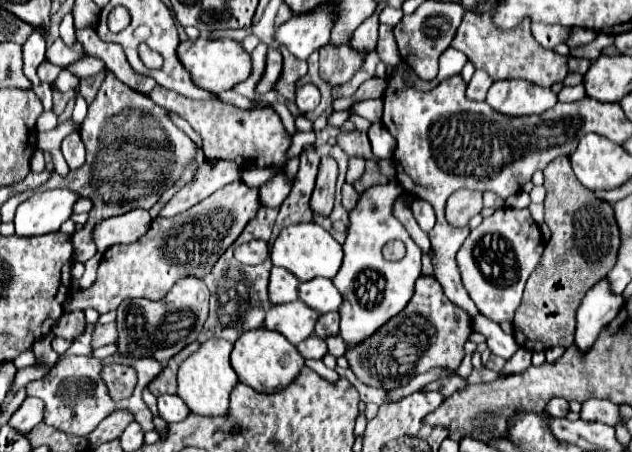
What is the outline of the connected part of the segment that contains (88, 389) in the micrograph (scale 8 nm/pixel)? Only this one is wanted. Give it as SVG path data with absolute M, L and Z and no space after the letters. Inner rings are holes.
M115 354L104 360L93 358L93 356L65 356L51 368L51 372L45 378L29 382L25 390L27 390L27 396L35 396L35 398L41 398L45 402L45 418L43 418L43 422L57 428L57 430L61 430L61 432L65 432L65 434L87 436L97 428L97 424L105 416L109 416L117 408L133 410L135 416L137 416L137 422L147 432L147 430L153 430L155 424L153 424L151 410L145 406L145 402L141 398L141 390L151 380L155 380L163 372L163 368L165 368L165 364L161 364L159 360L155 360L151 356L133 358L133 356L127 356L127 354ZM113 363L129 364L129 366L133 366L137 370L137 376L139 376L139 382L137 382L137 386L133 390L133 396L117 400L117 402L113 398L109 398L107 384L101 380L101 368Z

